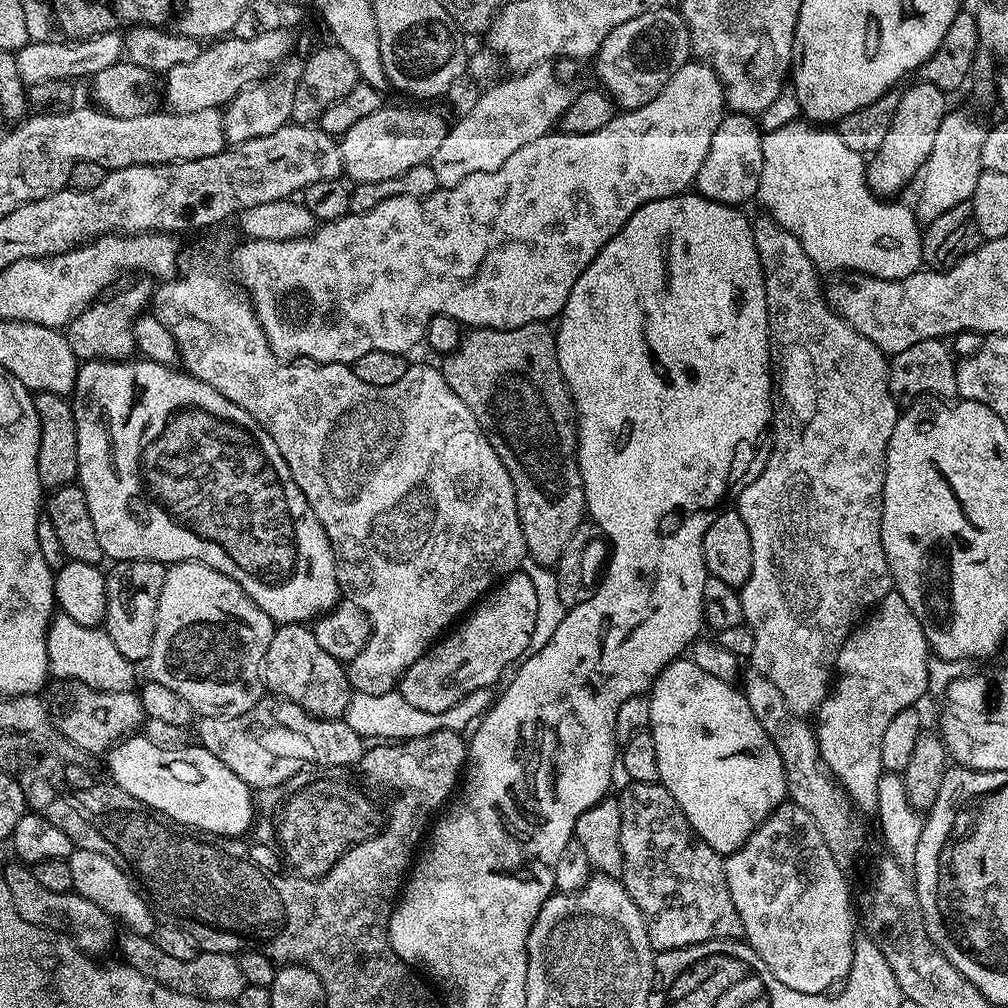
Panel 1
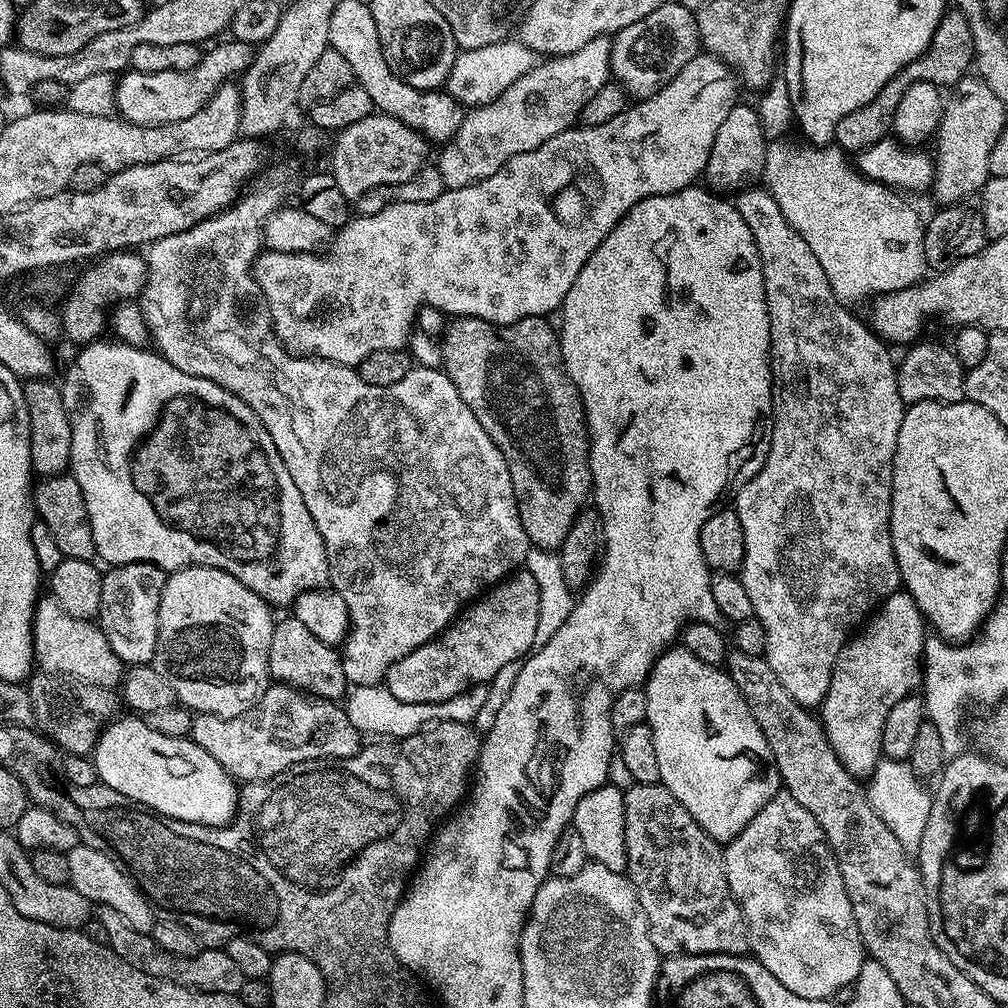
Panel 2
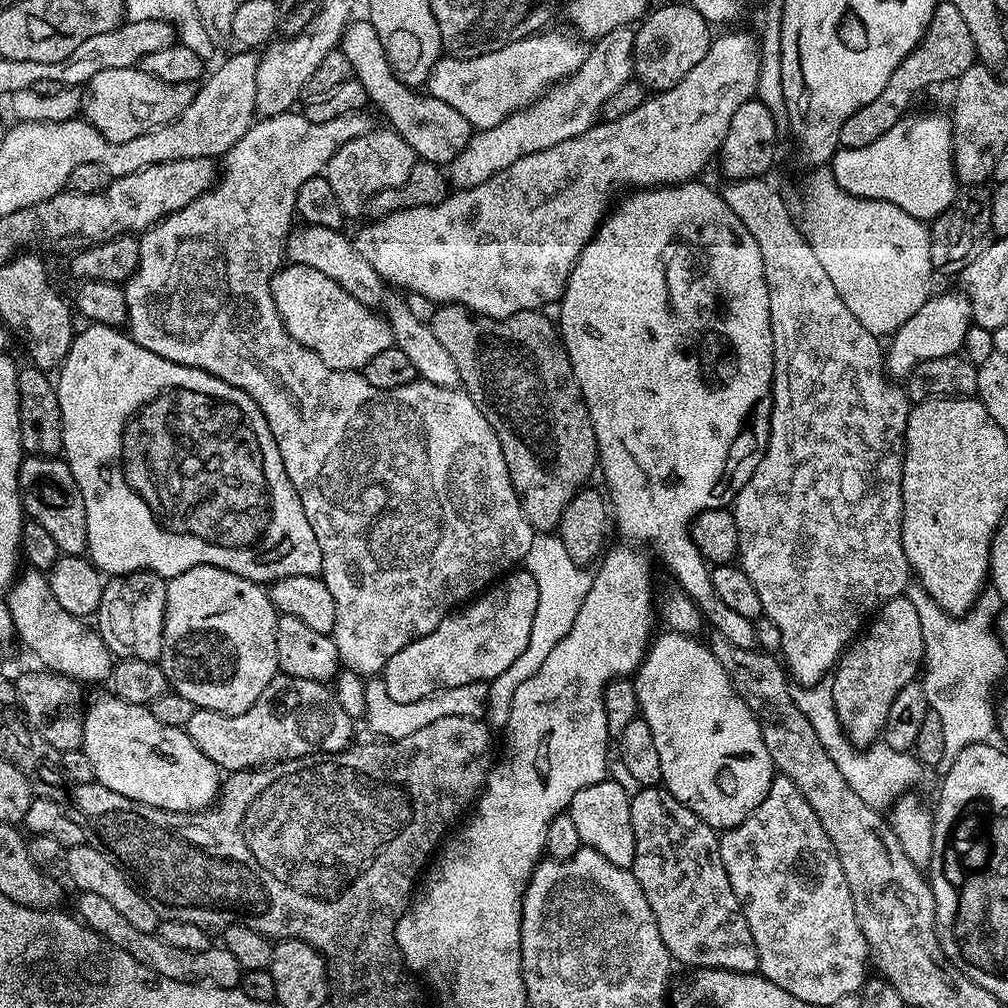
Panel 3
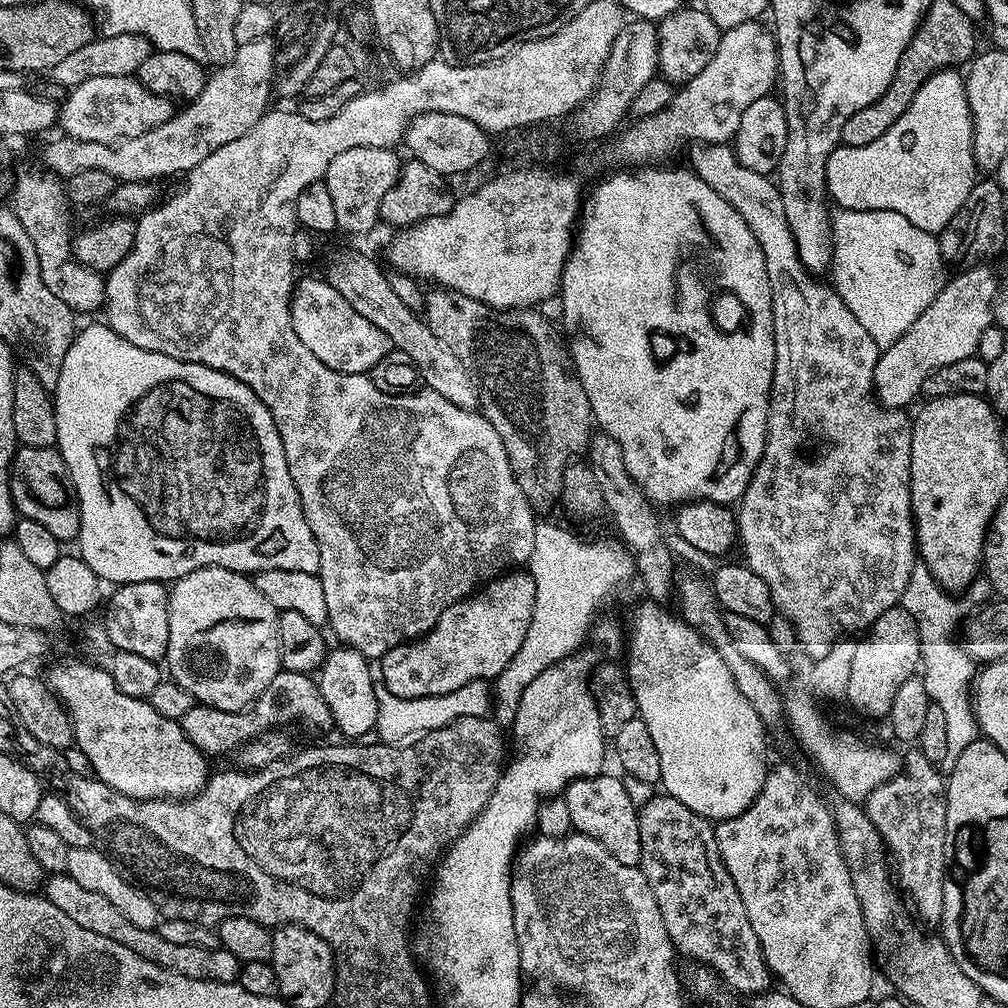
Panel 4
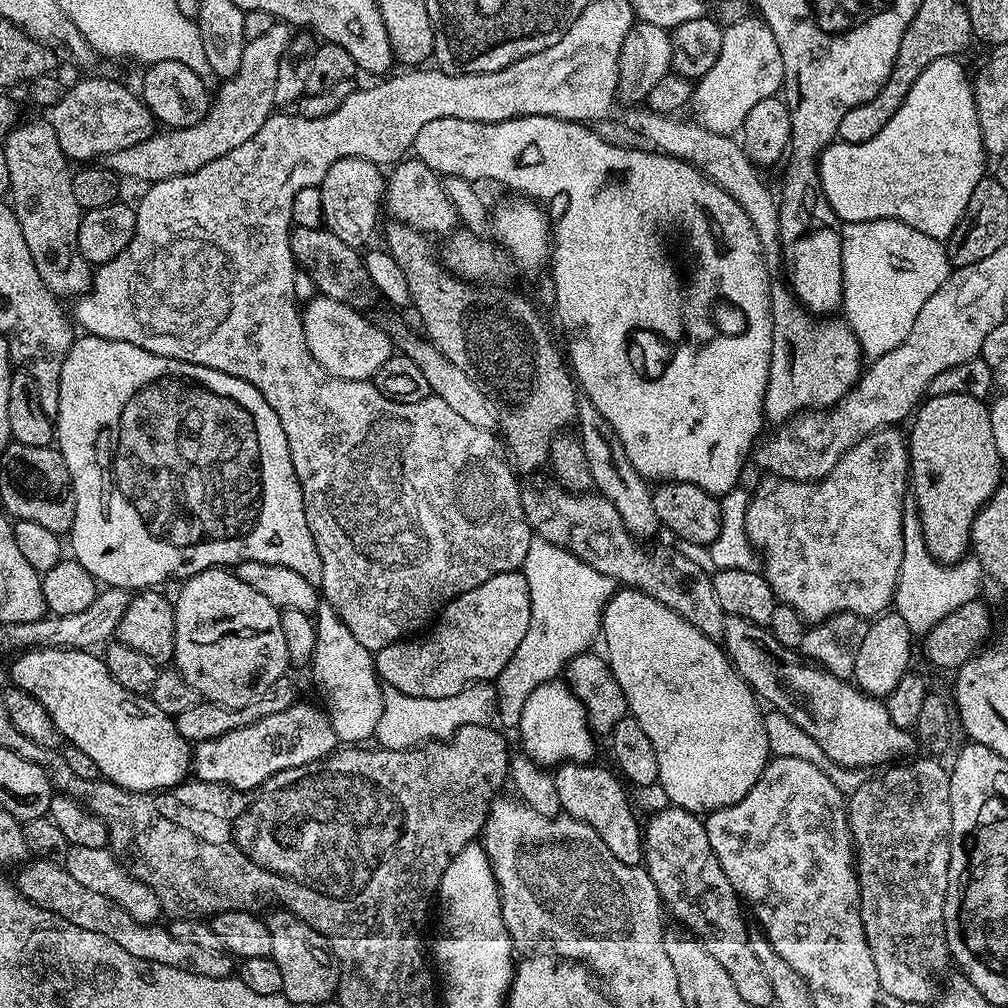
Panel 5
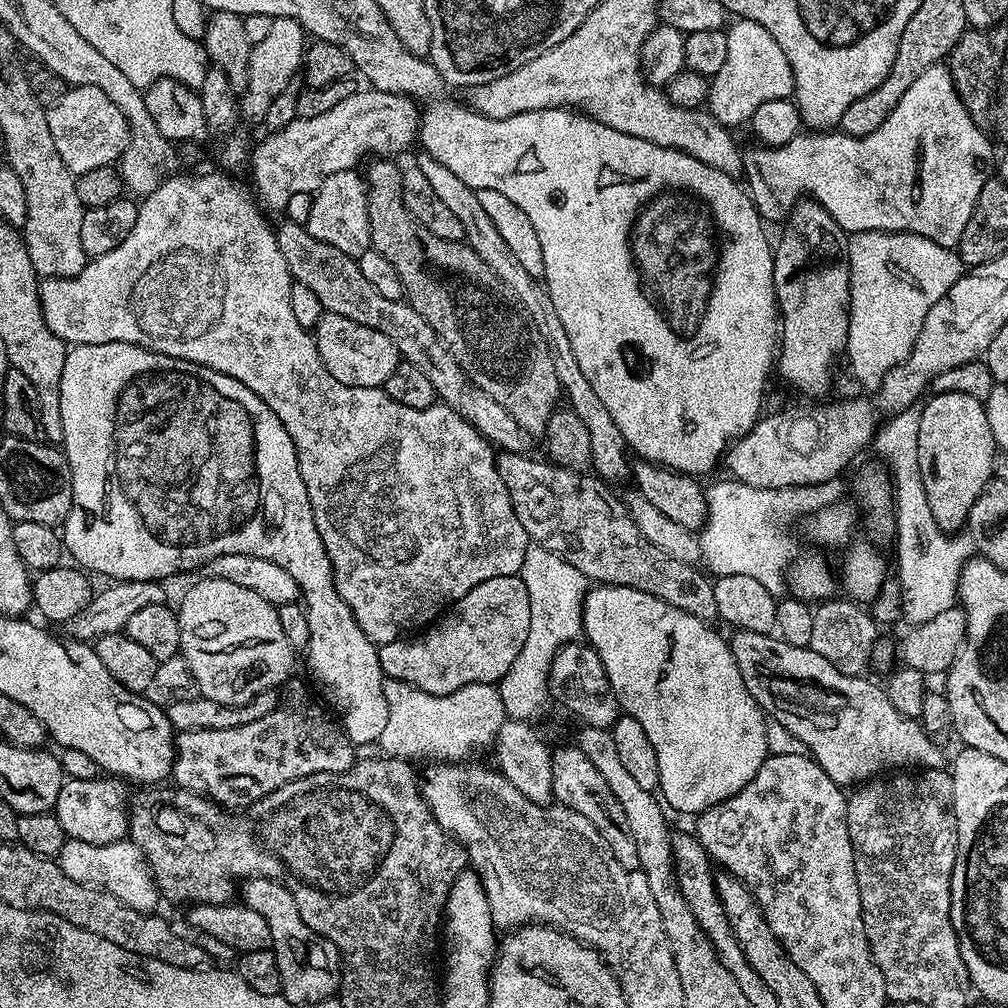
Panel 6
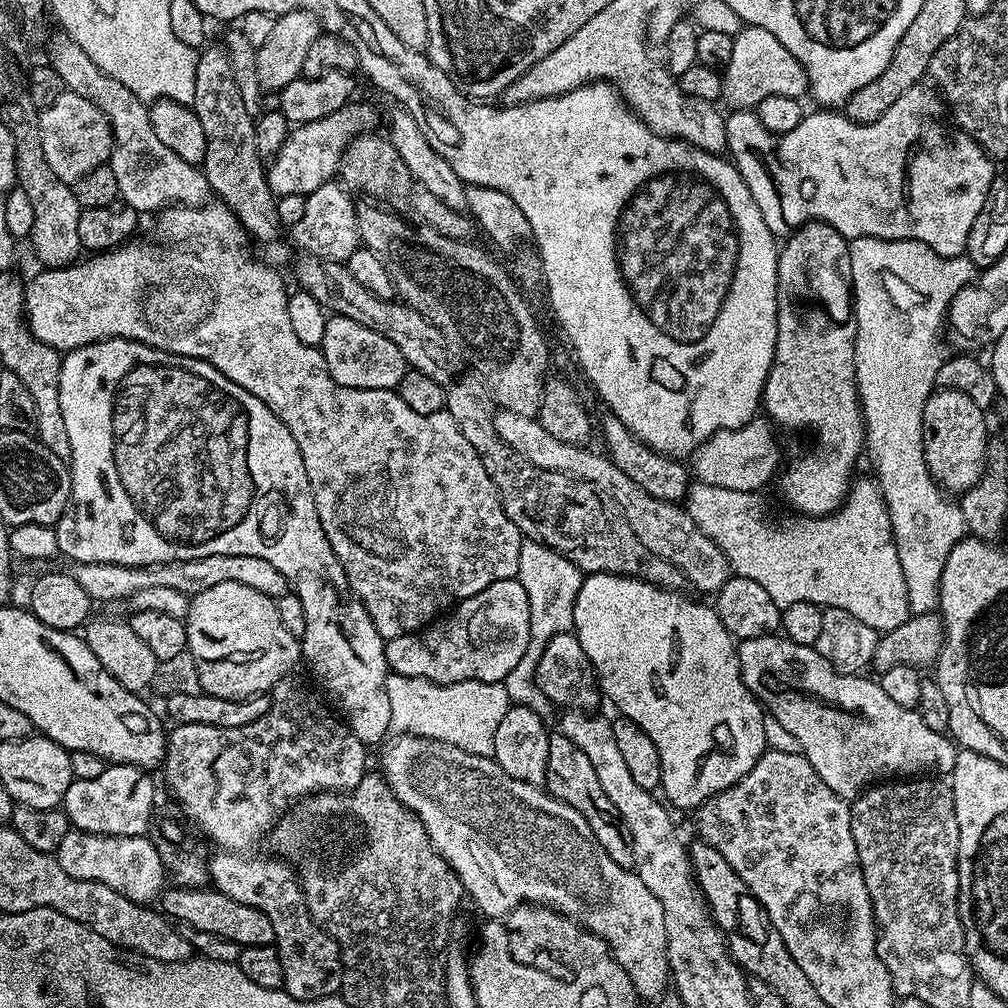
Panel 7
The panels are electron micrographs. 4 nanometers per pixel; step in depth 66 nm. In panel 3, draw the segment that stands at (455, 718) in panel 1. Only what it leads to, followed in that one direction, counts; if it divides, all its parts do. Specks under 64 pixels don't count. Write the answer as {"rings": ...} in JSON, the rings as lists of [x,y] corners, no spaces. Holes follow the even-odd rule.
{"rings":[[[372,678],[365,684],[368,685],[364,688],[364,716],[368,719],[368,728],[376,735],[373,737],[383,738],[388,742],[407,741],[408,736],[415,731],[447,715],[483,717],[488,707],[488,684],[482,681],[447,688],[445,692],[436,692],[418,702],[394,702],[394,698],[386,694],[383,679]]]}

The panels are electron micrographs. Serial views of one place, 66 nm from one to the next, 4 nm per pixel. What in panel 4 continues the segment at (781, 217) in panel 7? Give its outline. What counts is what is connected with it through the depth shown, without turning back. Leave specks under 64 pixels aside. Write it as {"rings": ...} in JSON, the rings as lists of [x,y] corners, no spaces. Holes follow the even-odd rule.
{"rings":[[[941,68],[914,94],[910,106],[882,134],[882,138],[874,138],[870,146],[843,146],[835,148],[828,159],[826,178],[831,203],[837,209],[846,210],[894,210],[894,214],[902,214],[902,218],[914,222],[918,230],[938,234],[958,214],[962,202],[966,202],[966,194],[976,185],[978,169],[973,162],[971,151],[971,116],[968,99],[964,89],[964,76],[956,68]]]}

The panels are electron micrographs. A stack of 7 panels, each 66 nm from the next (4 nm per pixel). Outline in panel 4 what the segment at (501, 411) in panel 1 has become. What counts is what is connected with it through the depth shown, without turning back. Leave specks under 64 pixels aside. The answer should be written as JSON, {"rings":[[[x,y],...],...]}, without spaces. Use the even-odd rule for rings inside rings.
{"rings":[[[436,286],[433,289],[425,295],[423,319],[428,321],[434,335],[454,350],[454,355],[472,379],[476,393],[480,395],[482,414],[490,426],[498,430],[498,438],[502,438],[502,446],[506,446],[512,473],[522,494],[526,494],[533,506],[559,501],[560,491],[564,489],[564,468],[573,458],[587,453],[588,441],[594,431],[586,390],[582,390],[582,382],[576,376],[561,333],[556,333],[551,322],[535,307],[501,310],[486,306],[461,292],[452,292],[449,288]]]}

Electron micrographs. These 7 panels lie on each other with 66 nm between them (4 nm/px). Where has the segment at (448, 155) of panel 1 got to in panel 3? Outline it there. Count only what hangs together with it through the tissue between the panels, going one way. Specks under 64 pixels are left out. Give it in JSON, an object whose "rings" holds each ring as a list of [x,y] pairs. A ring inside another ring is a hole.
{"rings":[[[631,27],[615,28],[610,34],[599,37],[593,48],[587,49],[580,69],[567,80],[559,81],[535,100],[528,108],[510,114],[498,126],[473,131],[468,145],[450,165],[450,184],[453,189],[473,188],[514,166],[518,158],[558,146],[566,138],[578,138],[595,127],[601,119],[604,105],[623,84],[629,83],[634,76],[632,62],[632,41],[634,32]]]}

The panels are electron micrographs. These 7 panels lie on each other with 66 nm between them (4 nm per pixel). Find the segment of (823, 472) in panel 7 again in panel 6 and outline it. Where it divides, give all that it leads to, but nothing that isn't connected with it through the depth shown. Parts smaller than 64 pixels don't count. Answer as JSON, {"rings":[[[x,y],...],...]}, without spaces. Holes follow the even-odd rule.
{"rings":[[[811,198],[796,201],[787,220],[783,221],[784,233],[780,245],[772,254],[774,290],[778,309],[778,328],[782,335],[778,340],[778,372],[796,392],[804,396],[824,398],[832,388],[832,363],[841,359],[848,342],[848,311],[850,310],[850,270],[848,269],[849,237],[834,222],[822,205]]]}

